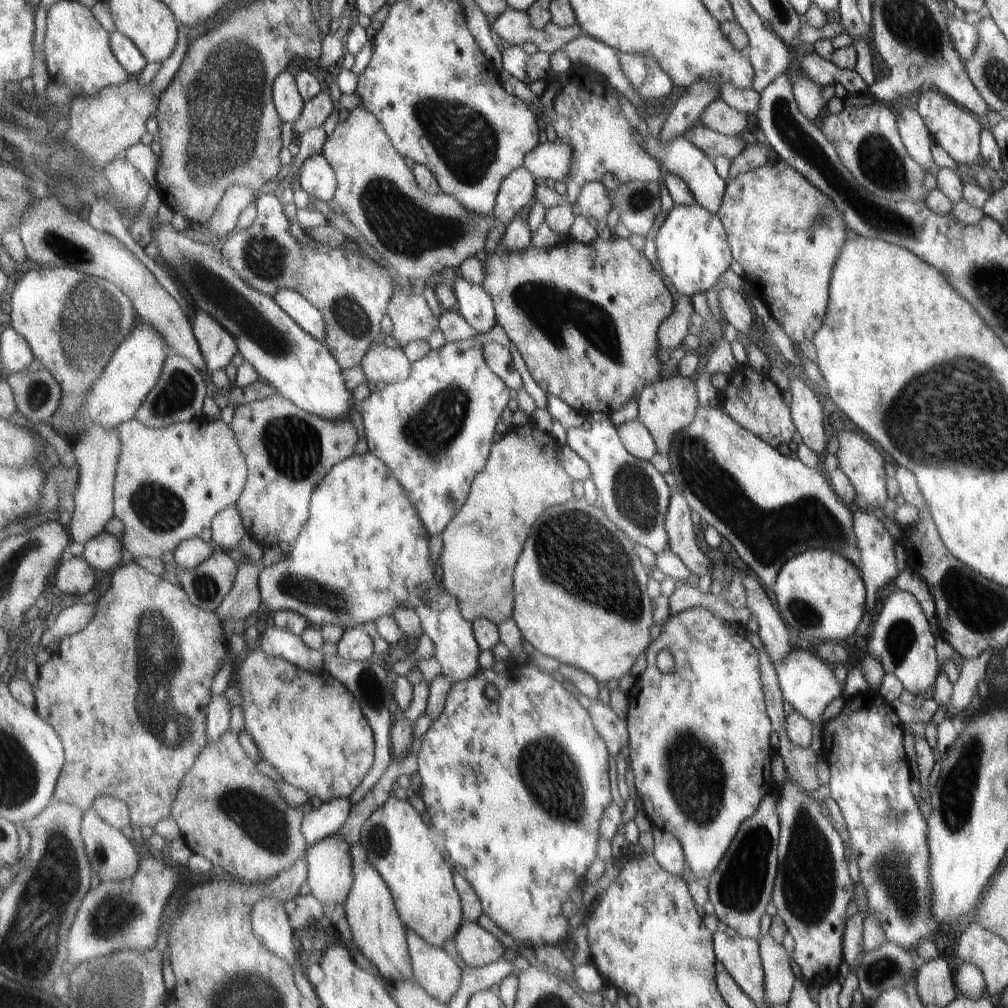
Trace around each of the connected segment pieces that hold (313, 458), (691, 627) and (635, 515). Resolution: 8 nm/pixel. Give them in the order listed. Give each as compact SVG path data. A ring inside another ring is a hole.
M277 395L262 401L239 405L230 427L248 466L245 492L243 498L237 502L248 534L265 547L281 542L288 542L293 546L307 521L310 520L312 494L315 489L335 465L356 454L355 446L359 442L359 436L355 426L349 419L332 421L319 415L312 415L298 407L291 399Z
M695 607L673 615L663 624L660 635L652 641L645 655L647 660L646 669L641 678L637 680L635 688L631 688L627 694L629 702L627 714L627 727L630 735L629 759L638 799L643 812L650 818L654 826L670 832L679 840L683 847L687 864L696 878L707 880L709 876L714 874L713 870L718 868L723 856L725 856L730 842L733 840L735 833L738 832L739 825L746 818L753 816L755 809L758 808L759 801L768 792L777 792L776 785L769 772L769 762L774 753L771 747L769 747L768 738L769 732L771 732L771 725L769 724L767 714L765 714L764 696L761 694L761 683L759 674L757 674L757 656L755 656L753 646L747 640L739 638L737 632L729 624L721 622L721 619L707 612L703 607ZM661 650L667 650L670 654L673 654L675 668L672 673L663 674L657 668L657 654Z
M593 411L586 416L586 421L590 424L588 430L582 427L571 427L565 430L565 445L587 462L592 472L591 481L597 491L598 506L606 511L633 542L646 546L654 553L665 550L669 546L664 522L674 490L669 490L669 484L665 482L663 474L650 461L637 458L626 449L626 446L622 444L617 427L609 422L609 416L604 412Z

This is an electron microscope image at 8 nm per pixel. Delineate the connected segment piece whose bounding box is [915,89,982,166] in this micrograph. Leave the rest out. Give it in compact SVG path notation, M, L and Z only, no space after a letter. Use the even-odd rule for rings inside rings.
M933 89L923 91L915 104L915 112L922 118L925 128L943 150L952 158L957 165L973 164L979 154L979 132L982 122L968 110L957 106L951 99L945 98L941 93Z

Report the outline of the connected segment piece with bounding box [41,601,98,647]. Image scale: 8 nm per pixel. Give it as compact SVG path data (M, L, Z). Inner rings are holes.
M98 602L77 603L63 610L56 610L56 612L57 618L54 625L42 634L41 647L46 647L53 638L65 638L89 626L98 614Z

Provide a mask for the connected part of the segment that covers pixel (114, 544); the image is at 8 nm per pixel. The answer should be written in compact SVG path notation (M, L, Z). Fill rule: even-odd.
M105 530L84 546L81 556L94 570L112 573L123 560L123 542Z

